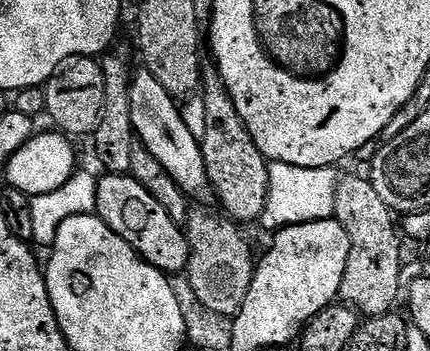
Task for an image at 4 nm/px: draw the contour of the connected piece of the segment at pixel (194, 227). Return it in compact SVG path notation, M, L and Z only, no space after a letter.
M206 206L191 207L184 228L186 240L190 244L190 260L185 275L189 276L196 296L208 310L231 318L237 315L248 294L256 265L256 256L250 253L250 244L242 237L241 230L234 220L209 212Z

